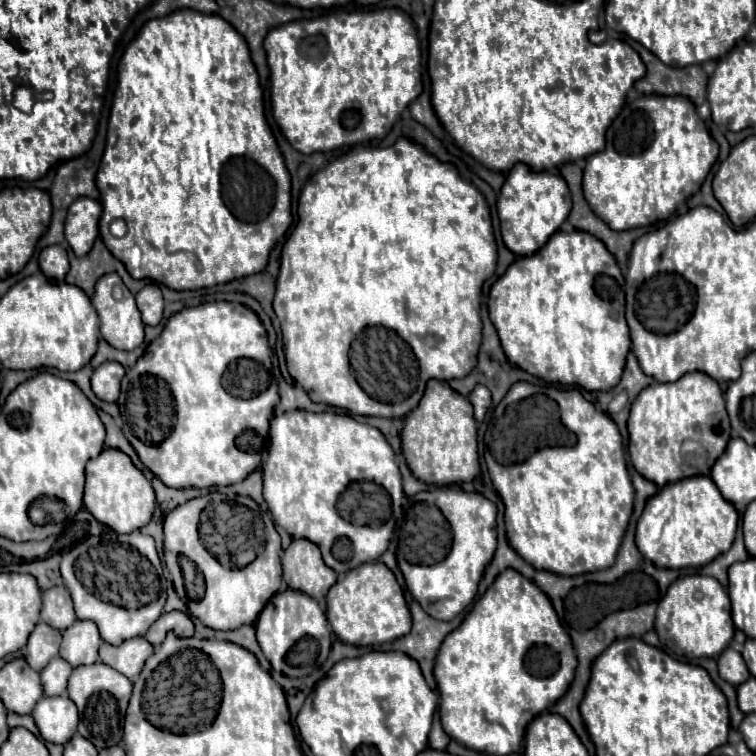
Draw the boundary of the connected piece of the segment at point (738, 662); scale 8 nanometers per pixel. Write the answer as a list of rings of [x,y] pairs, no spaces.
[[[726,647],[726,651],[720,653],[720,657],[718,657],[718,669],[720,669],[720,677],[726,679],[732,685],[744,683],[750,677],[750,671],[748,671],[748,667],[746,667],[740,651],[736,651],[732,647]]]

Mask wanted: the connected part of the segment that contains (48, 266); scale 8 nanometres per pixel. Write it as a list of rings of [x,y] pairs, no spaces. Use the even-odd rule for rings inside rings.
[[[50,245],[50,247],[42,249],[38,263],[40,263],[40,271],[44,275],[50,275],[52,279],[64,279],[66,271],[68,271],[66,249],[62,249],[60,245]]]

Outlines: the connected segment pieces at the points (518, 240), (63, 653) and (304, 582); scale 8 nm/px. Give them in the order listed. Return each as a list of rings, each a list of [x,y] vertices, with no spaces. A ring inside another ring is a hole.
[[[516,163],[508,171],[498,195],[500,231],[506,247],[514,255],[532,255],[546,245],[554,231],[558,231],[562,221],[568,217],[570,207],[570,191],[560,175],[554,175],[550,171],[532,171],[524,163]]]
[[[78,619],[64,631],[64,641],[60,647],[60,657],[64,657],[72,667],[90,665],[98,661],[98,647],[102,639],[94,621]]]
[[[292,539],[282,555],[284,581],[290,589],[302,591],[324,605],[326,591],[336,583],[336,573],[320,555],[320,549],[308,539]]]

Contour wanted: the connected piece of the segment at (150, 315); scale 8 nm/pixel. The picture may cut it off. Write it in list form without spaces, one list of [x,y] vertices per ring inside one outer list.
[[[150,283],[140,289],[136,295],[136,305],[142,313],[144,325],[158,325],[162,321],[162,311],[164,311],[164,297],[158,285]]]

